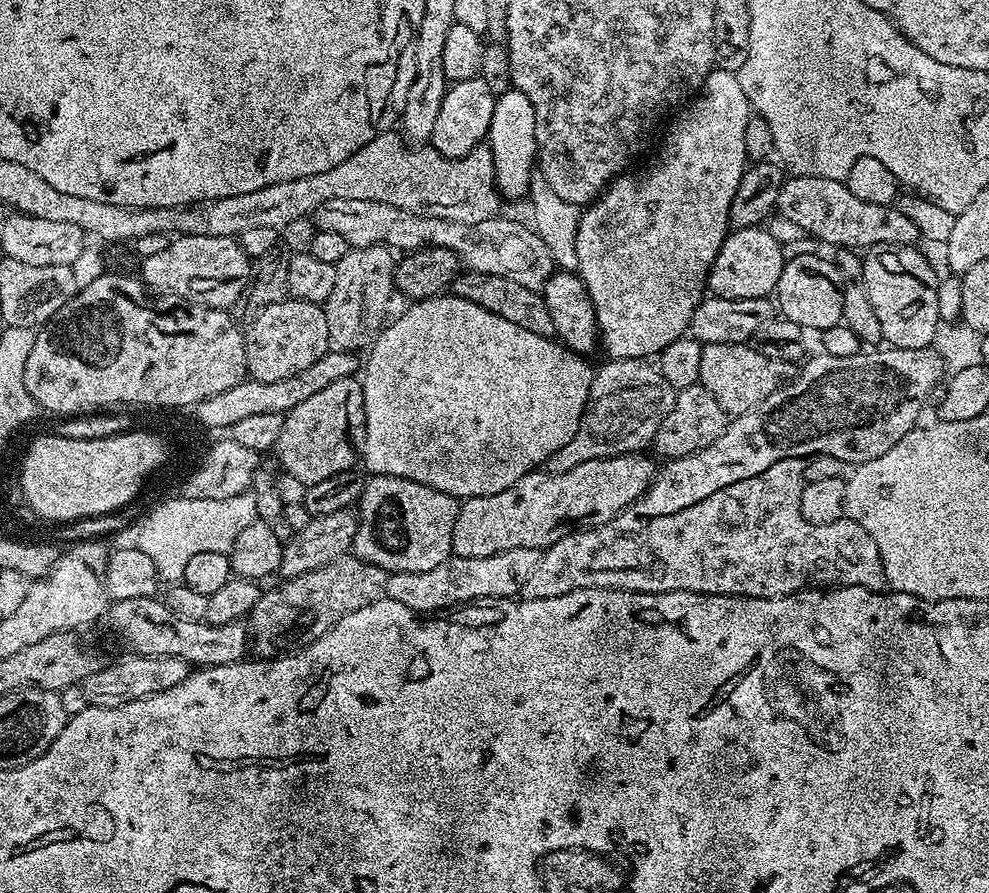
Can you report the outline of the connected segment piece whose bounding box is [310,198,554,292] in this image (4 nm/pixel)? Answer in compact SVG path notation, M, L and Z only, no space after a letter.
M334 198L334 202L322 202L310 217L319 230L327 230L346 238L349 248L365 248L383 244L400 254L415 252L417 248L445 248L458 257L469 272L498 274L511 278L526 290L540 292L544 283L552 277L554 265L546 242L538 238L536 229L527 223L507 220L497 214L486 222L455 224L442 218L430 218L398 210L398 206L386 206L386 202L365 202L355 198Z

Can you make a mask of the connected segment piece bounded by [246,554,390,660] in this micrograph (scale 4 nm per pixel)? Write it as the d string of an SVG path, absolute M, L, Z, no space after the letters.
M355 554L339 556L334 562L322 566L318 570L310 570L306 574L289 576L281 579L277 588L261 591L258 602L254 602L254 610L246 617L250 637L250 652L257 660L275 660L278 656L286 656L297 652L310 642L322 638L326 630L333 628L346 614L354 614L354 610L362 610L362 606L370 606L374 602L385 599L384 591L390 573L374 566L370 562L360 560Z

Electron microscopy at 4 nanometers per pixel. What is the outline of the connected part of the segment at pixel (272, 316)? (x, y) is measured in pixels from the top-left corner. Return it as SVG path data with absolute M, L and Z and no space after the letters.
M291 298L274 302L274 306L266 306L266 310L256 315L244 332L247 375L262 382L290 378L290 374L298 374L298 370L314 366L318 358L330 351L329 338L330 330L321 305Z

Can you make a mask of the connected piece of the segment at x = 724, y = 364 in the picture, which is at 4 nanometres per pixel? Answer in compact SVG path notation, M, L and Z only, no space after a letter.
M705 344L701 350L698 383L729 417L735 418L754 410L758 402L770 398L770 394L774 394L774 390L780 387L789 372L790 366L786 362L766 358L766 354L758 354L758 350L748 344Z

